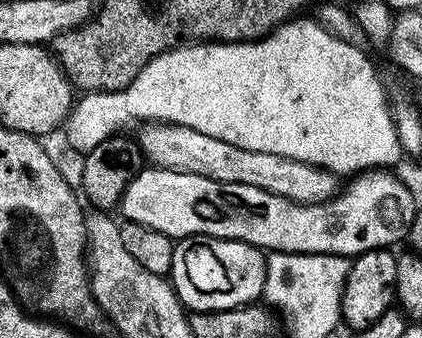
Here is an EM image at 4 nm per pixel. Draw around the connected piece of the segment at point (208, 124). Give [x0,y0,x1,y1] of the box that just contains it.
[65,17,405,177]

